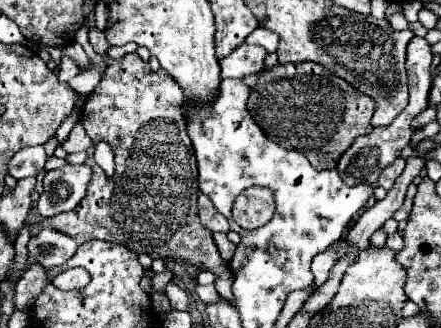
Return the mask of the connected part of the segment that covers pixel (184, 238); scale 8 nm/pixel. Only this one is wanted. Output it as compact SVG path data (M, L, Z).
M136 52L126 54L118 60L106 54L104 62L106 62L106 68L102 72L102 80L98 82L94 92L90 92L86 98L86 104L82 110L82 126L94 144L104 140L112 146L116 154L116 170L112 176L106 176L104 170L100 170L100 166L92 158L94 156L94 144L92 144L86 150L88 152L86 164L92 168L92 180L88 184L86 196L74 210L60 212L52 218L46 218L36 228L32 226L30 228L32 236L36 234L38 228L50 226L64 234L74 236L78 244L84 244L96 238L96 240L122 244L136 254L148 254L160 260L186 260L198 270L216 272L214 286L218 294L226 302L234 304L236 298L232 296L232 272L228 270L228 264L222 260L214 244L212 232L206 230L198 220L198 210L196 210L198 172L196 172L196 158L192 152L192 142L186 134L186 120L184 120L184 114L180 114L180 104L184 102L182 88L162 68L154 72L148 62L140 60Z

